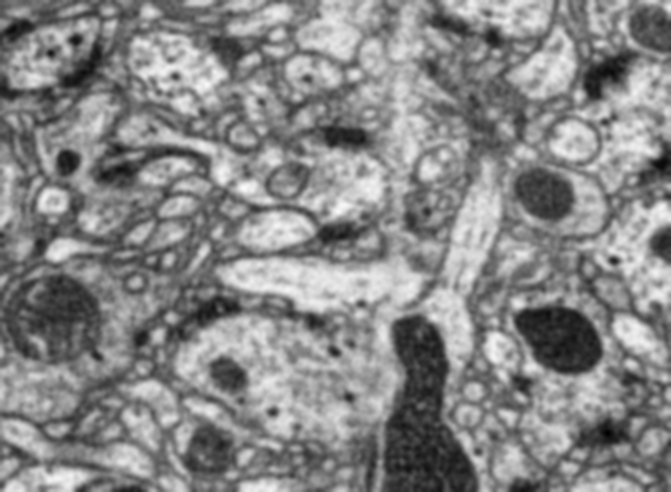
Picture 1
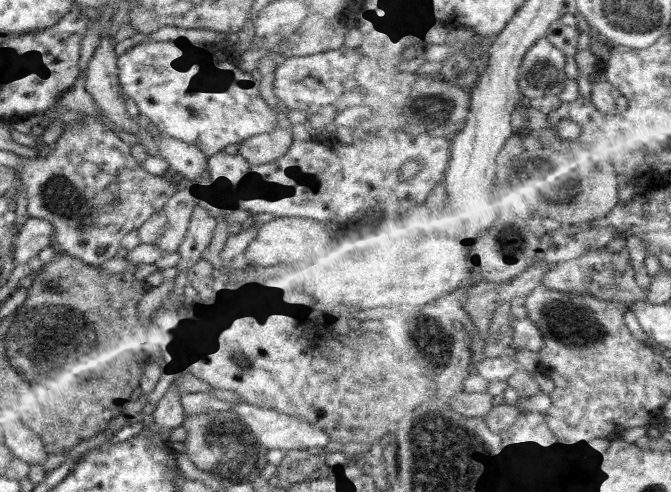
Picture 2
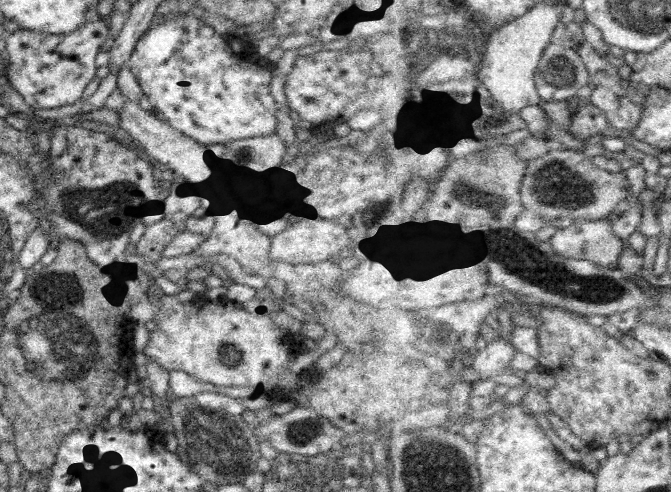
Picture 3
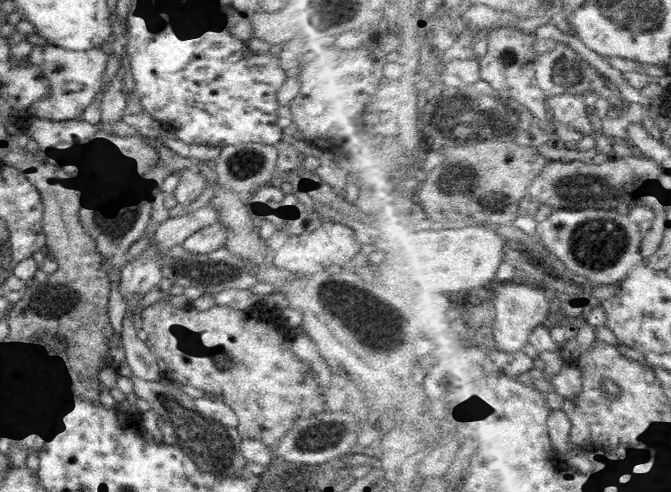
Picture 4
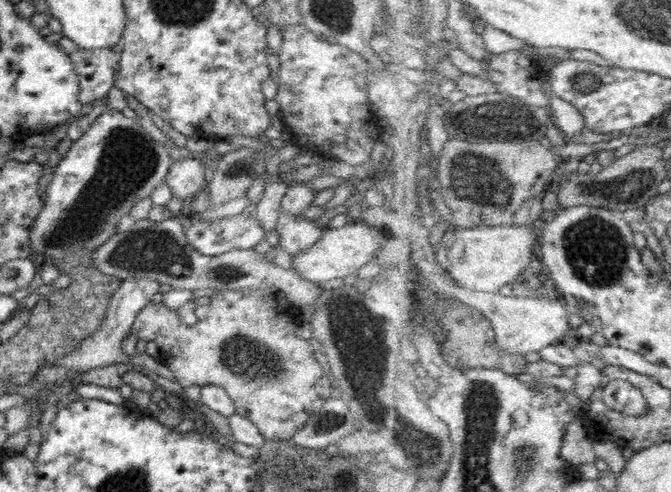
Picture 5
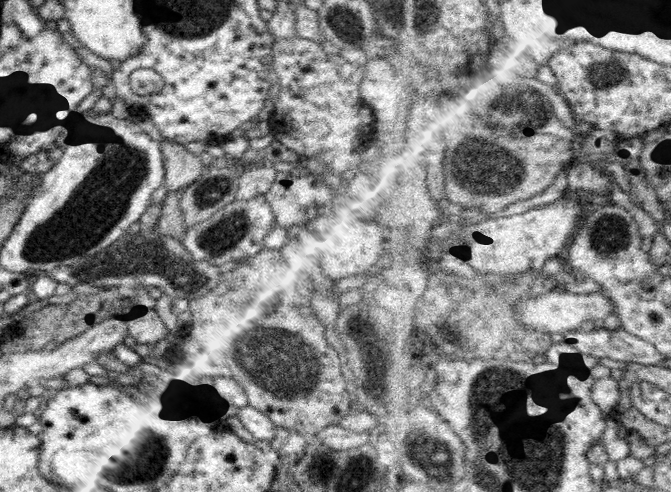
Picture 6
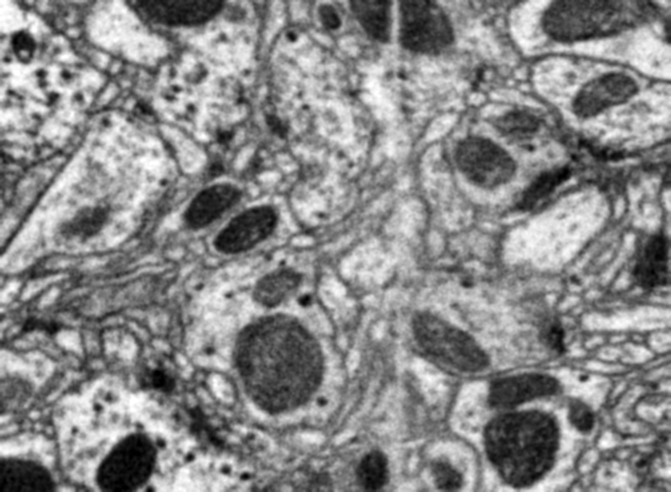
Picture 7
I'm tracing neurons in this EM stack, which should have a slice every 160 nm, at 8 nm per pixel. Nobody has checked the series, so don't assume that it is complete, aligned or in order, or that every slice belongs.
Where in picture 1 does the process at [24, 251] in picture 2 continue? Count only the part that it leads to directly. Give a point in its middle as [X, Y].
[52, 200]

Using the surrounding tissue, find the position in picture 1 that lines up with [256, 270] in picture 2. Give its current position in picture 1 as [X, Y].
[262, 260]

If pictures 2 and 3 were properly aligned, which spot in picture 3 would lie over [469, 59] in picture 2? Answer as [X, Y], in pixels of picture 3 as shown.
[476, 56]

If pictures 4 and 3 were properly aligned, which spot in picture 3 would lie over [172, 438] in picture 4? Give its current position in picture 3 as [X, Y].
[177, 433]

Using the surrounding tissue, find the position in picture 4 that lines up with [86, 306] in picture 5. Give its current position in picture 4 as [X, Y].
[85, 306]

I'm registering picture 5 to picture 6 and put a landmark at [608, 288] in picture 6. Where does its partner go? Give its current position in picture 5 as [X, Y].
[606, 302]

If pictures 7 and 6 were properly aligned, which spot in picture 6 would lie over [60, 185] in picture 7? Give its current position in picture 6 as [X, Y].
[45, 197]

